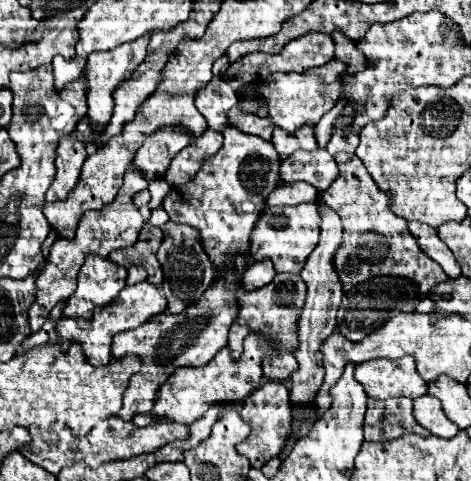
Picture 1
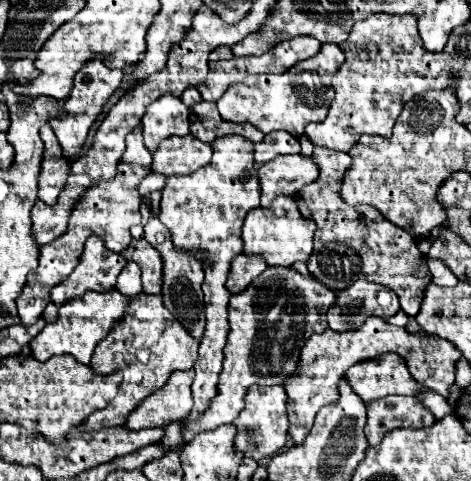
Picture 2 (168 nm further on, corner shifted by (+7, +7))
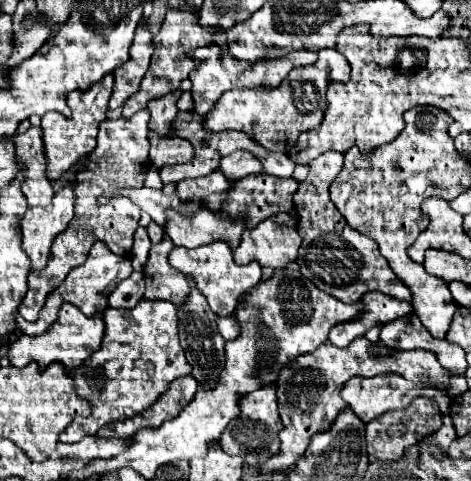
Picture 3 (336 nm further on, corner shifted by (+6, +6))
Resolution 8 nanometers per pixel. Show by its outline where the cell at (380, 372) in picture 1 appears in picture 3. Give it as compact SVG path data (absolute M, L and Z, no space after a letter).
M385 373L385 375L375 375L371 379L361 379L361 377L353 377L341 391L341 397L347 401L347 405L353 409L353 413L369 423L373 421L375 417L379 417L381 413L387 413L387 411L393 411L393 409L405 409L415 397L429 397L433 401L439 403L439 409L443 415L449 413L449 405L451 405L451 397L447 397L445 391L441 389L435 389L435 387L425 387L425 385L413 385L411 381L405 381L405 383L399 383L401 377L395 375L395 373Z

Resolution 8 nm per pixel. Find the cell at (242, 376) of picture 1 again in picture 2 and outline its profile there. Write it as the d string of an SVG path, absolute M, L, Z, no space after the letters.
M172 372L168 378L168 384L148 398L128 416L128 422L124 424L128 430L142 430L142 428L154 428L154 426L166 426L174 420L188 418L192 410L192 386L194 372Z

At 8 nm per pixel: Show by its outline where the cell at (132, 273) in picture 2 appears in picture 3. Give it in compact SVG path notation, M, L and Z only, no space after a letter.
M133 271L109 295L109 307L115 307L115 309L133 309L143 299L143 293L145 293L143 275L137 273L137 271Z

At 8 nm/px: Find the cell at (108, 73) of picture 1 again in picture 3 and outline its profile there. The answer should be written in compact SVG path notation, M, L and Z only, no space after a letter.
M105 75L97 83L93 83L87 91L73 91L67 97L67 103L73 111L71 119L61 117L61 113L47 113L41 119L43 131L43 153L47 157L47 179L57 181L65 171L69 171L83 155L91 153L97 147L97 131L99 123L105 121L109 97L113 91L113 75Z

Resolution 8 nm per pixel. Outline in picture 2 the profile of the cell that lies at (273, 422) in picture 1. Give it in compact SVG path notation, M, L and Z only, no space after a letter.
M252 386L244 396L244 410L240 412L234 426L238 434L234 438L234 448L240 450L246 458L262 462L268 456L274 456L288 438L288 416L286 416L286 392L282 386Z

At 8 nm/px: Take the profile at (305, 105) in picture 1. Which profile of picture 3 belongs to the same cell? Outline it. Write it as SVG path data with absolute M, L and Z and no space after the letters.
M321 49L315 65L305 69L293 69L289 77L277 89L239 89L229 91L217 101L217 105L205 115L205 129L211 133L219 131L243 131L253 141L261 143L261 147L269 151L287 153L299 133L315 129L323 121L325 113L325 91L333 79L349 79L349 63L335 49Z

